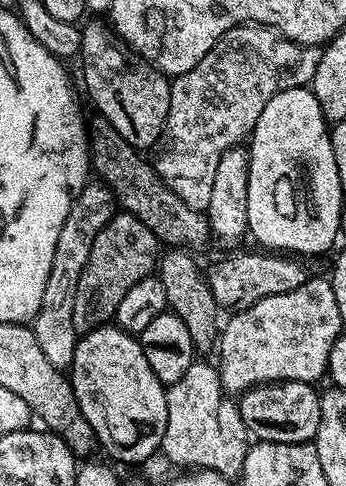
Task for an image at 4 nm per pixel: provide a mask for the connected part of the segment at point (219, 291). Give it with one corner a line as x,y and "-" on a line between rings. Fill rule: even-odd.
258,251
259,253
235,253
232,257
227,257
224,261
219,261
210,270
206,270
207,282
211,284
211,290
215,296
215,301
227,311
238,311
247,309
253,303
261,299
269,299
269,295
285,295
285,291
297,291
301,283
309,280
309,272
302,265
302,260
296,259
291,255
276,255
271,251

